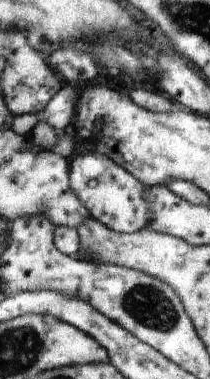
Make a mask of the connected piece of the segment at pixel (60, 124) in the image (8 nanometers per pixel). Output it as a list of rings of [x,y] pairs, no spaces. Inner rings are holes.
[[[65,87],[49,101],[46,109],[37,114],[38,122],[42,120],[52,126],[57,132],[62,133],[64,127],[72,121],[74,117],[74,105],[76,105],[78,95],[74,93],[72,87]]]

